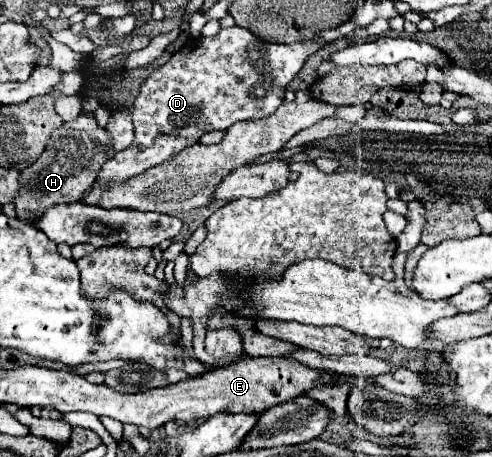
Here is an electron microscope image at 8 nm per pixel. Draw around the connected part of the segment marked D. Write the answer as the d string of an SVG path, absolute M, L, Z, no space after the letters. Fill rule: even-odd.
M240 26L220 28L216 36L190 40L140 86L132 106L134 142L104 162L98 180L122 184L196 144L206 132L222 132L242 120L268 118L282 104L288 82L322 44L318 36L296 44L270 44Z

